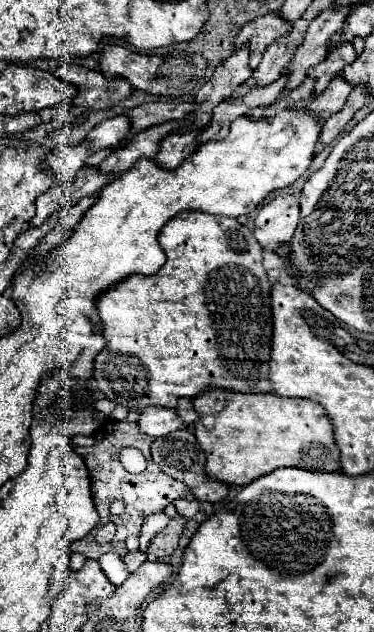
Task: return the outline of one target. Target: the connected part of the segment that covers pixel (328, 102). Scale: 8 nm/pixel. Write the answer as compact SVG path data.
M337 76L323 94L313 96L307 104L305 104L305 112L313 112L317 114L321 120L327 120L331 114L339 112L347 100L347 96L351 94L353 86L349 82L343 80L343 76Z

